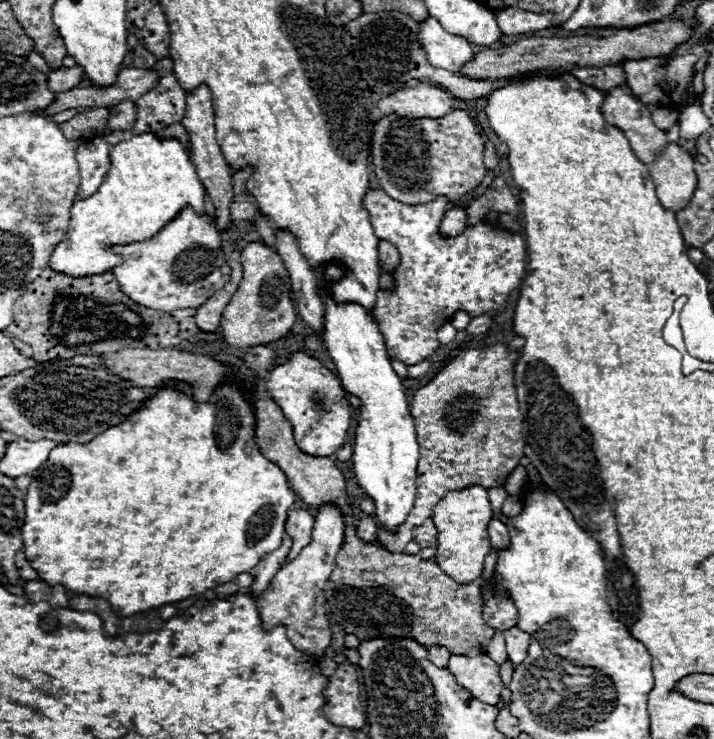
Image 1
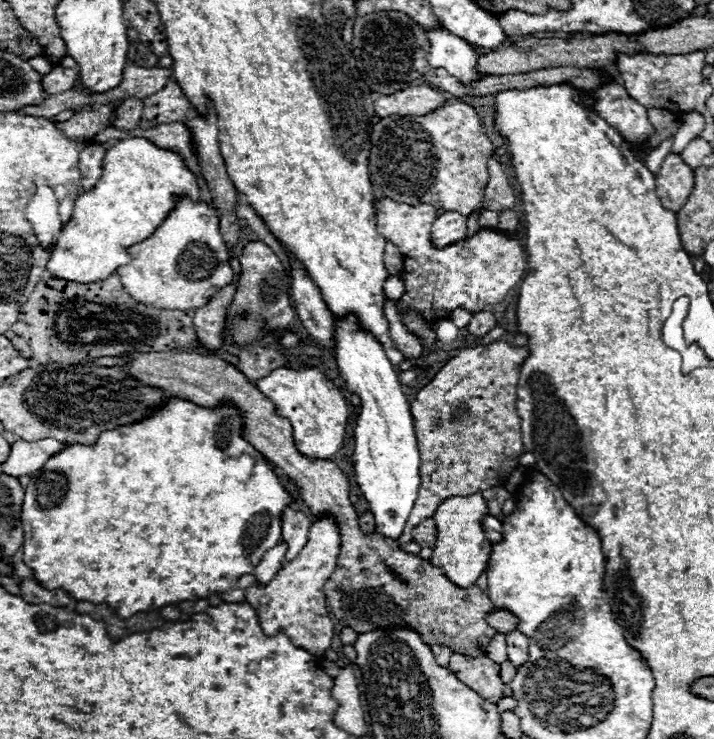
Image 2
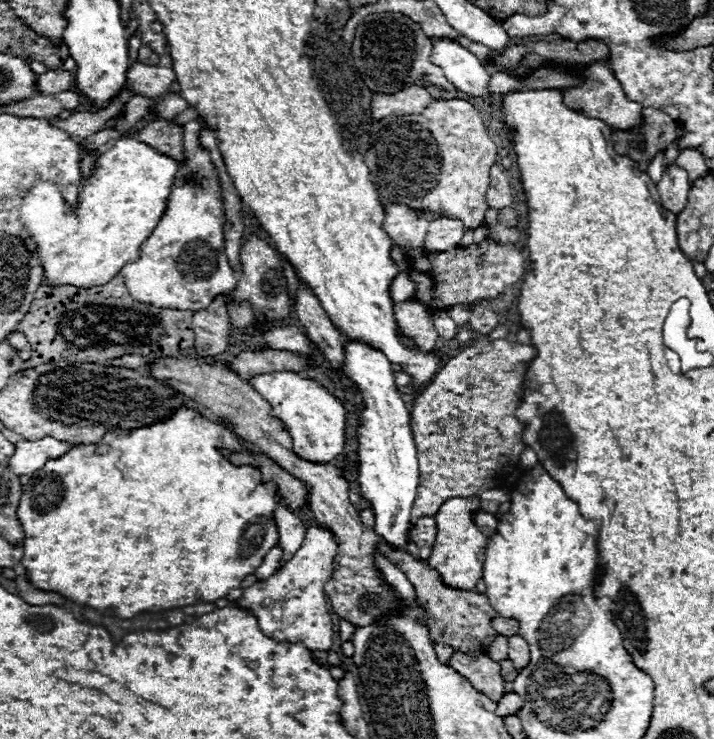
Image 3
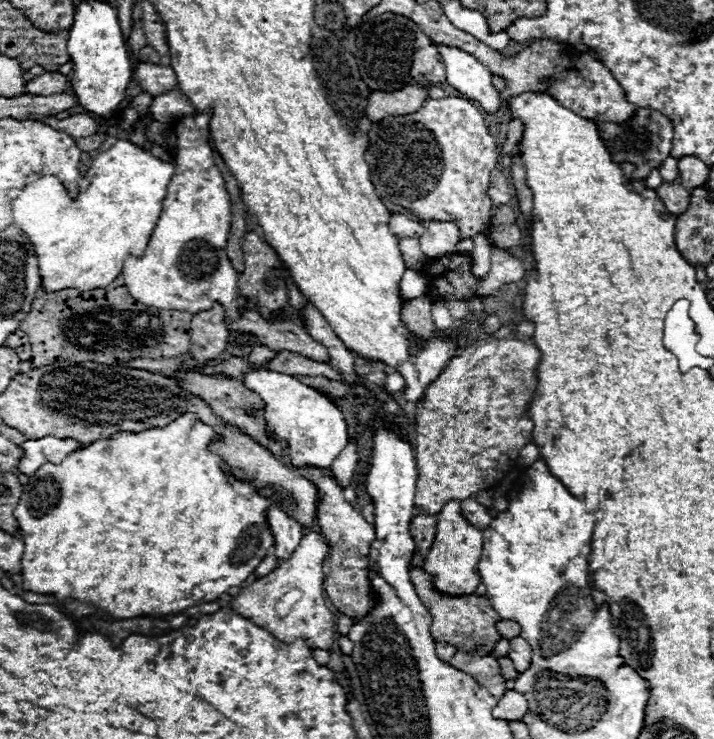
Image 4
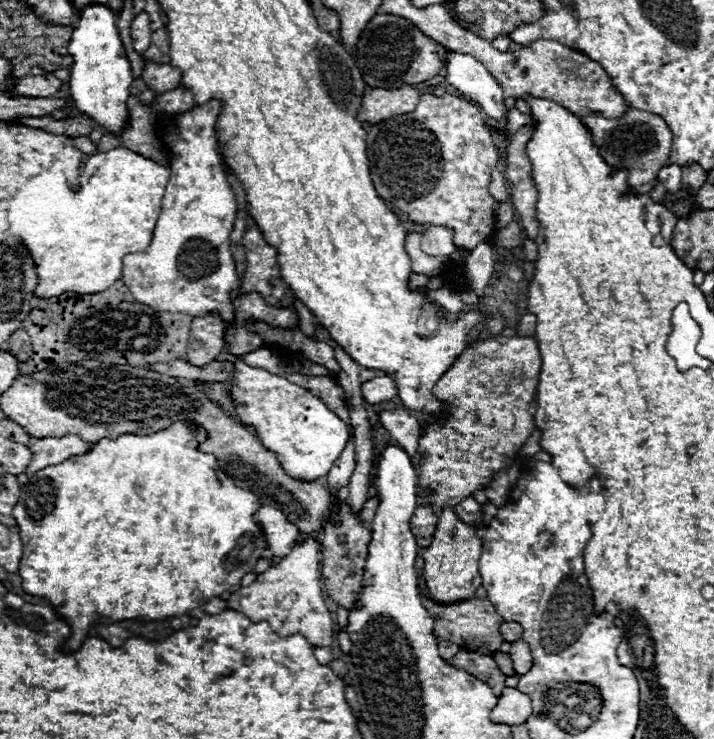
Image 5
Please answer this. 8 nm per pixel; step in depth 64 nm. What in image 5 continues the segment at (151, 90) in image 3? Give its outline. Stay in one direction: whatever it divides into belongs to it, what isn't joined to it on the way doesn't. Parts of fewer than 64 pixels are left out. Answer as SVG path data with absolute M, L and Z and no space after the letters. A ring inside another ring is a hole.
M146 64L140 76L156 94L170 92L182 84L182 72L170 64Z

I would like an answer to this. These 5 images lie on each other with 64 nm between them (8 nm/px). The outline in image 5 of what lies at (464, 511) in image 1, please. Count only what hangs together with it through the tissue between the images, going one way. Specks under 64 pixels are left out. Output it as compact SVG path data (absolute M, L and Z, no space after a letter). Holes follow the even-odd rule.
M446 506L438 516L436 532L430 546L424 552L424 568L422 578L428 590L428 596L438 604L454 604L460 600L468 600L474 596L476 588L482 584L478 572L478 558L480 558L480 536L472 526L458 520L452 512L452 506Z

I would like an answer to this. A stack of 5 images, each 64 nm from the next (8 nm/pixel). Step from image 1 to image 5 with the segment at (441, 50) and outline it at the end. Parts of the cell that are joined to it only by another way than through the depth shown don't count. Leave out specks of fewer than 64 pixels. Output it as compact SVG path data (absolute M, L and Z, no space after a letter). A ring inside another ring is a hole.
M458 52L448 54L448 82L462 92L466 98L480 104L480 108L494 118L498 128L506 126L506 104L502 86L496 78L486 70L482 62L472 56L464 56Z

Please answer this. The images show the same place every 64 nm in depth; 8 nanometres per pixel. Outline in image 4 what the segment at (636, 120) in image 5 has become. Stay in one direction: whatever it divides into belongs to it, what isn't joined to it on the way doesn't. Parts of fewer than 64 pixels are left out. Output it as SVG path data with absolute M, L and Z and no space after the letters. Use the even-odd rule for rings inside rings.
M650 108L636 110L636 114L624 124L598 122L598 130L602 130L602 140L606 142L606 148L610 150L610 156L614 158L614 162L634 164L636 166L634 178L638 180L646 180L652 168L660 168L672 150L672 136L674 136L672 122L660 112Z

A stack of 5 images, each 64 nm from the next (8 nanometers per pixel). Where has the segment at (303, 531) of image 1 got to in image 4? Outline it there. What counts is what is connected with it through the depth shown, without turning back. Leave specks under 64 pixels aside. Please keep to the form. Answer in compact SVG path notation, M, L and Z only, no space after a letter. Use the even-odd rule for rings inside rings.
M274 506L266 510L266 520L270 522L270 532L274 534L274 554L282 560L290 558L304 536L302 526Z

